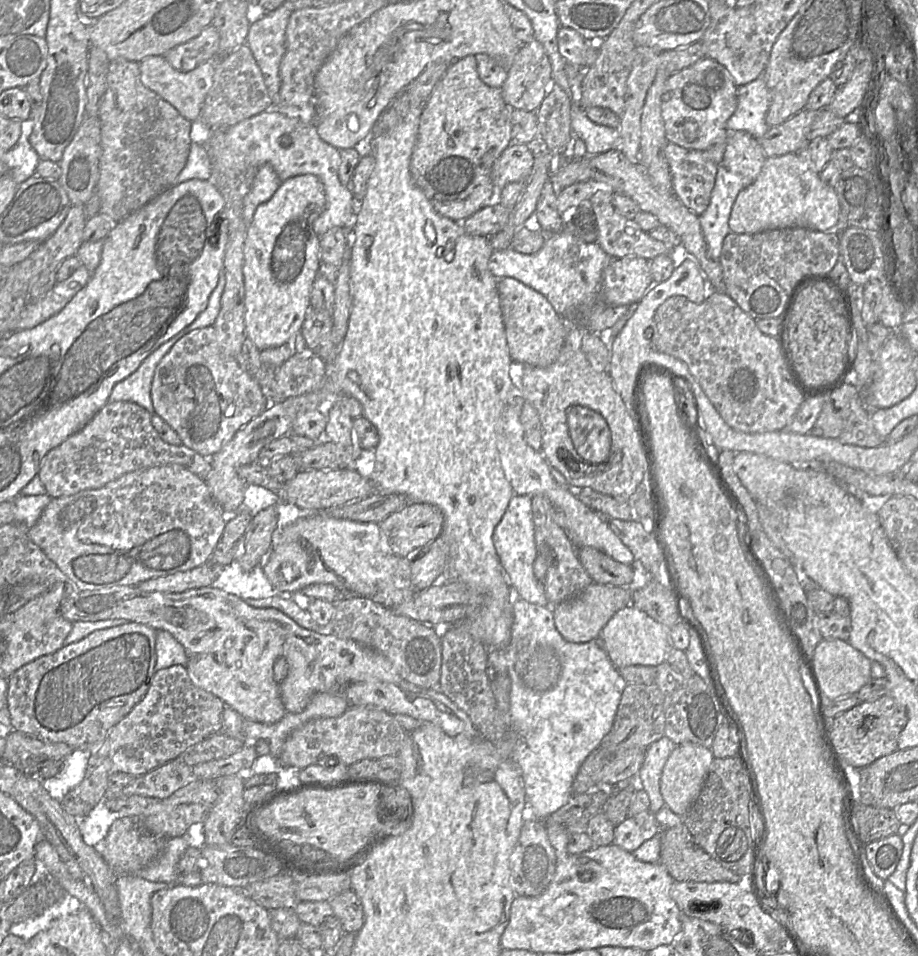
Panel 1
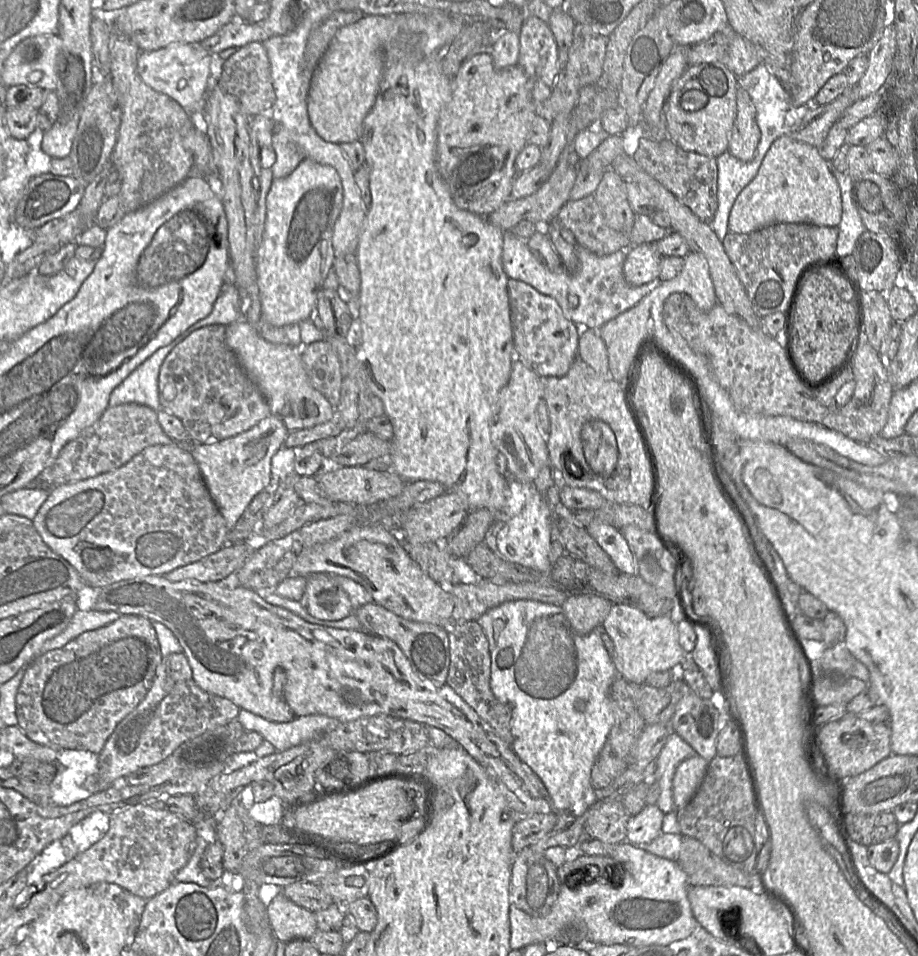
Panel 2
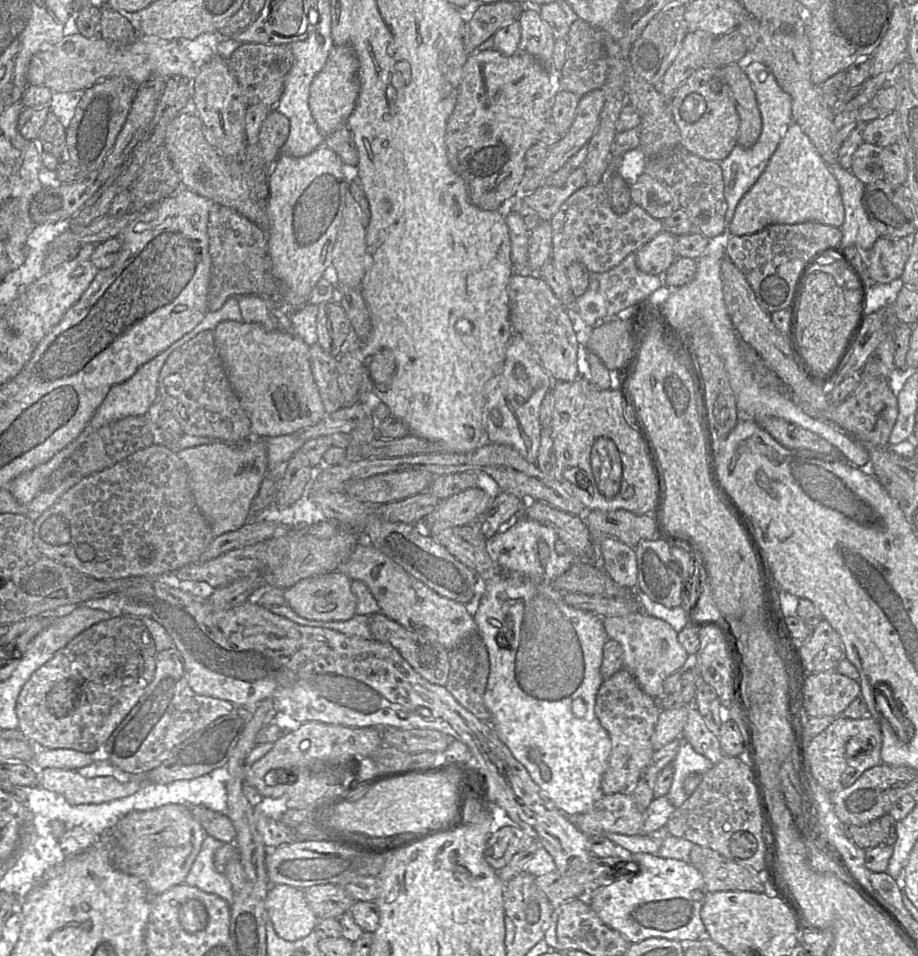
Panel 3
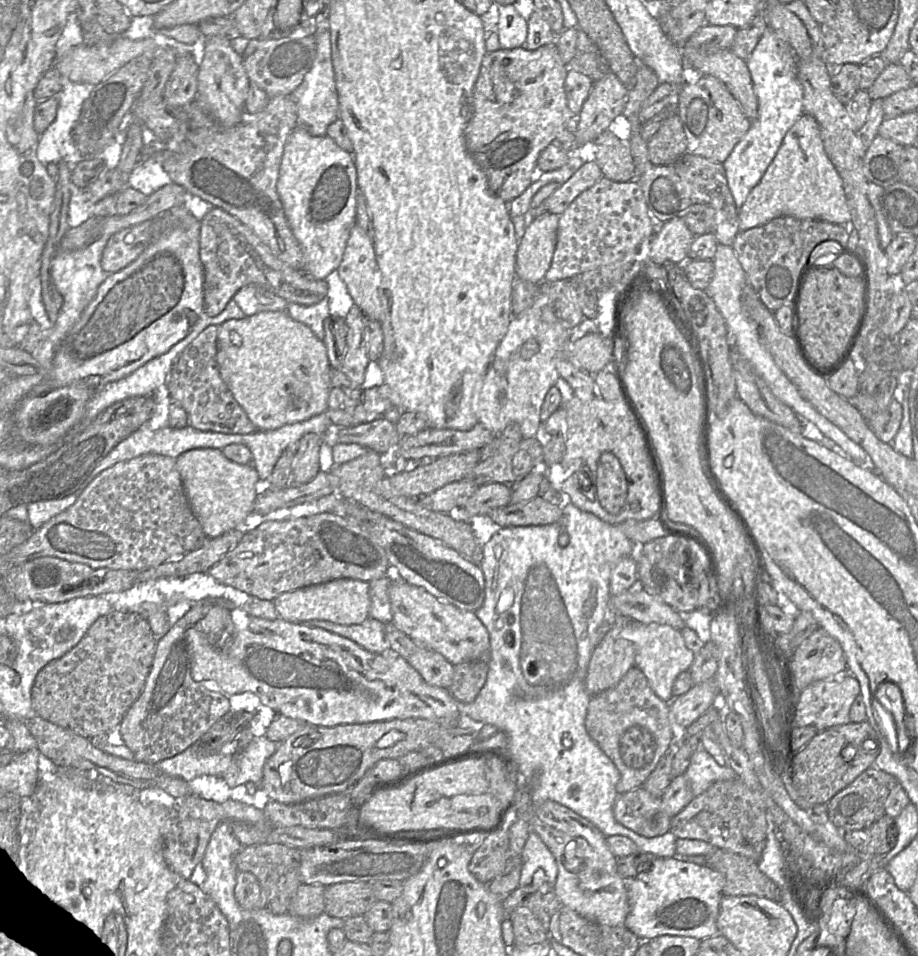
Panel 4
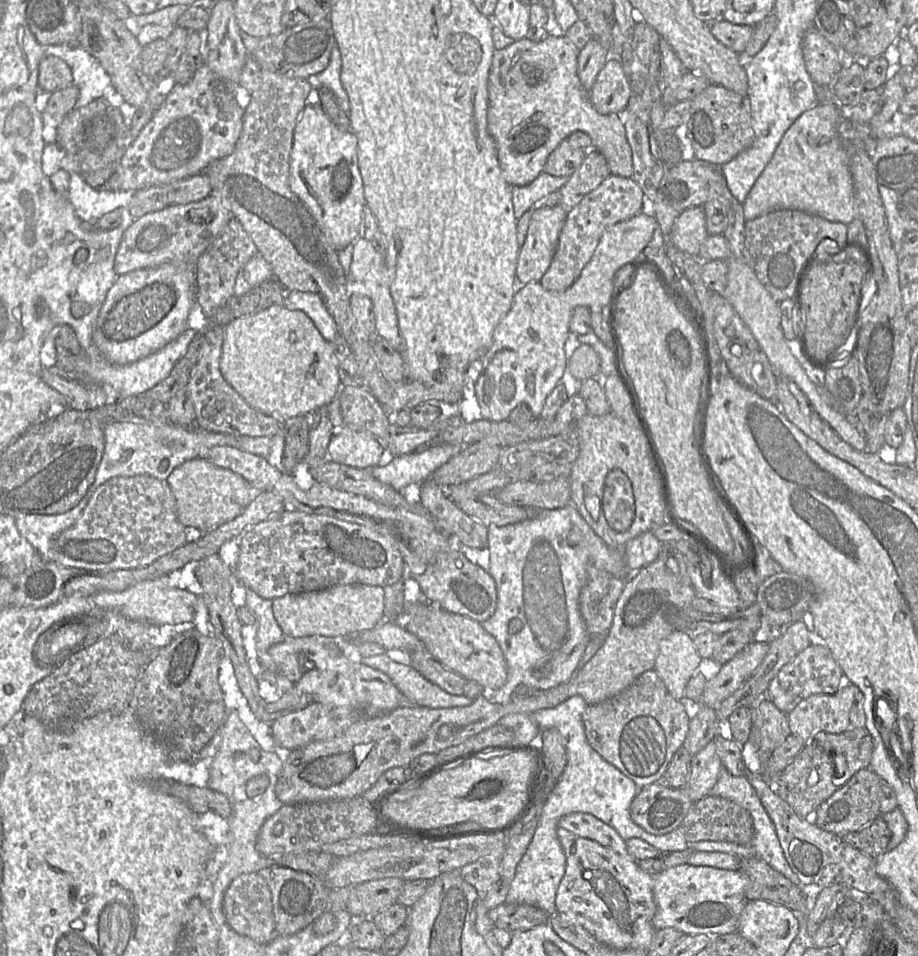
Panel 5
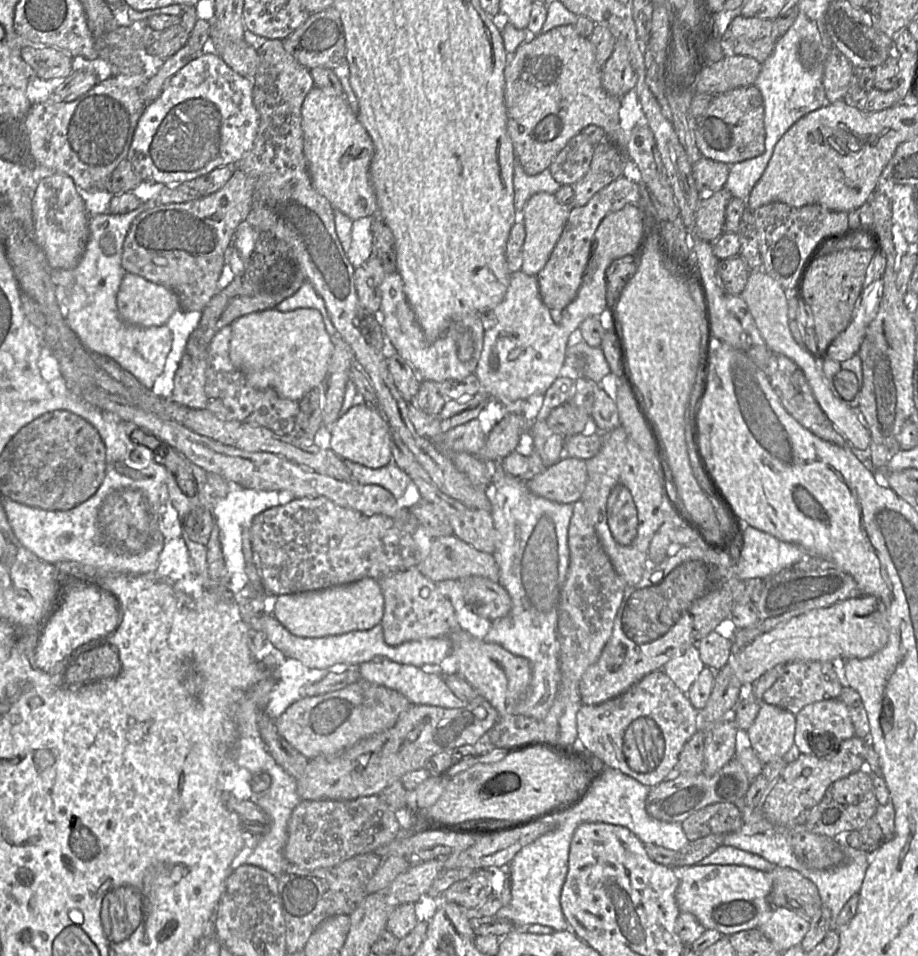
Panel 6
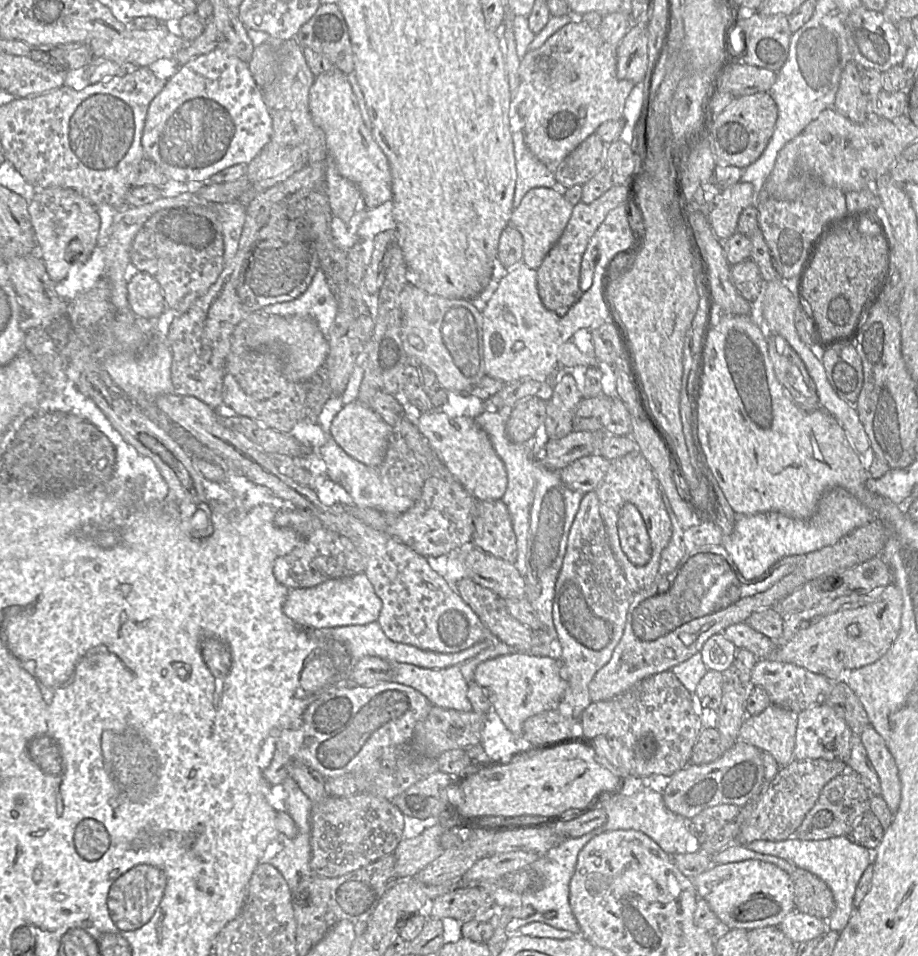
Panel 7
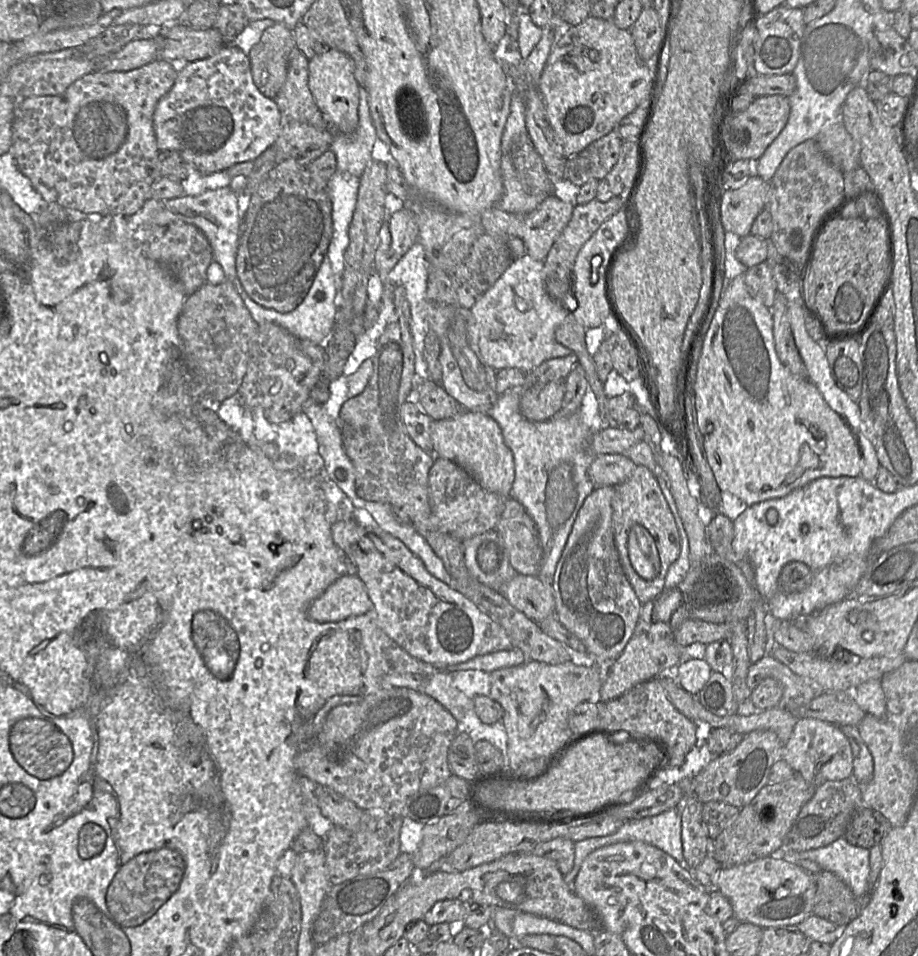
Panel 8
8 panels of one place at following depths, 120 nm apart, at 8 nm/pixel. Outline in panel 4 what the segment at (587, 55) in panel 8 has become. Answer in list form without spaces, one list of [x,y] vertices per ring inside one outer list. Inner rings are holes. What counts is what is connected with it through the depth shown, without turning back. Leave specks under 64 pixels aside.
[[[554,42],[528,50],[523,46],[487,52],[473,88],[473,113],[464,130],[468,152],[486,174],[490,191],[505,202],[511,202],[532,183],[537,159],[562,130],[575,131],[578,114],[568,107],[564,83],[567,64]],[[605,129],[594,142],[597,146],[595,161],[604,177],[616,182],[626,182],[634,178],[634,162],[628,140],[622,140]]]

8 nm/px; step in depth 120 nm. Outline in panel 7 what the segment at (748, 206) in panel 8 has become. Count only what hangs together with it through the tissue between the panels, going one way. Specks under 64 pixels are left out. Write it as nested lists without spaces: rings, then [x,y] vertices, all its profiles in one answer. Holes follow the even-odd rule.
[[[739,181],[720,191],[708,215],[711,228],[720,240],[729,239],[737,231],[741,212],[755,204],[755,190],[749,182]]]

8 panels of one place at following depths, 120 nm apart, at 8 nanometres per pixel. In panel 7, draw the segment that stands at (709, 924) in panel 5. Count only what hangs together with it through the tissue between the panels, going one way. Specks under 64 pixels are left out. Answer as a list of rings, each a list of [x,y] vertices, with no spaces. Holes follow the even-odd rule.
[[[746,859],[740,862],[712,864],[692,880],[699,898],[706,900],[719,920],[730,929],[749,931],[778,926],[794,910],[790,875],[772,863]]]

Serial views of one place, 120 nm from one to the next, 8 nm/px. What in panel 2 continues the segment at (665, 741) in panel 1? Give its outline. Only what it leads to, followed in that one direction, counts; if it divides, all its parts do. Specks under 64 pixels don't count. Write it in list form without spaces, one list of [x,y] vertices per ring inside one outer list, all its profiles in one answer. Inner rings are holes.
[[[670,732],[667,740],[656,757],[655,778],[660,787],[660,795],[656,805],[664,813],[676,811],[673,794],[672,781],[677,766],[685,759],[697,755],[696,751],[677,733]]]

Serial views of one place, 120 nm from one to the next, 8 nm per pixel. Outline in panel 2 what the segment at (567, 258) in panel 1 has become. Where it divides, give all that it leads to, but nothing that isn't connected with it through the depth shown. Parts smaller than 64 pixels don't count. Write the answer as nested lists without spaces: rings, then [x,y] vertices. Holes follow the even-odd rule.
[[[507,230],[503,238],[502,265],[508,278],[521,280],[541,294],[554,298],[568,320],[574,324],[583,324],[589,329],[599,329],[608,321],[629,310],[660,282],[653,281],[641,286],[629,285],[623,274],[627,250],[599,256],[577,243],[575,251],[579,260],[579,266],[575,272],[567,272],[563,265],[562,271],[552,272],[534,257],[526,240],[517,238],[511,230]],[[569,295],[577,297],[576,307],[571,306]]]

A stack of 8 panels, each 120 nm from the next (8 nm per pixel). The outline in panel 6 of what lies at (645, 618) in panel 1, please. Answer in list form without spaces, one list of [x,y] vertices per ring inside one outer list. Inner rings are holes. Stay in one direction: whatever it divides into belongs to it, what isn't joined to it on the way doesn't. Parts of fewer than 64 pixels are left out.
[[[692,645],[682,655],[668,661],[662,670],[687,695],[704,667],[697,645]]]

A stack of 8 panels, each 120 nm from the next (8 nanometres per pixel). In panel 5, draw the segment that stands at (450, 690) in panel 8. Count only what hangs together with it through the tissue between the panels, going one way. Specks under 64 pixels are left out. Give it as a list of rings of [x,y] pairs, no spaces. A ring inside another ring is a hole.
[[[386,654],[362,658],[361,662],[387,674],[413,705],[427,708],[469,706],[474,699],[450,694],[423,677],[410,664],[397,662]]]

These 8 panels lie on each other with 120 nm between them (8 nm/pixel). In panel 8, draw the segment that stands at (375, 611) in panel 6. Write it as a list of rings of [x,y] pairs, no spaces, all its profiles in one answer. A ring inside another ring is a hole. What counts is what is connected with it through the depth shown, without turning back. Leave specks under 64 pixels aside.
[[[348,574],[338,578],[316,598],[307,614],[316,622],[338,622],[373,608],[363,581],[356,574]]]

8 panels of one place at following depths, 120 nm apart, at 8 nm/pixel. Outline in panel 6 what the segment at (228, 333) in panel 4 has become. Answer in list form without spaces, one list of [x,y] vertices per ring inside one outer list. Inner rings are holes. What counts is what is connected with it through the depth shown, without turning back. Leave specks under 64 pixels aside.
[[[274,307],[247,314],[231,325],[230,360],[252,387],[272,388],[283,398],[299,401],[311,389],[321,386],[334,343],[318,310],[298,308],[281,312]]]

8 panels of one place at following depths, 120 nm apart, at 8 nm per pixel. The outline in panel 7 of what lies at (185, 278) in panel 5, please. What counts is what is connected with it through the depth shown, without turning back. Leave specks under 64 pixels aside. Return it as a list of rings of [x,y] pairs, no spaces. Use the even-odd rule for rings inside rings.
[[[131,272],[127,300],[132,312],[144,319],[157,319],[167,308],[159,283],[146,272]]]

